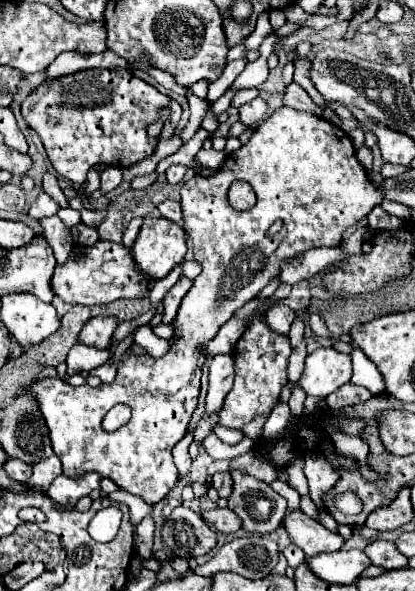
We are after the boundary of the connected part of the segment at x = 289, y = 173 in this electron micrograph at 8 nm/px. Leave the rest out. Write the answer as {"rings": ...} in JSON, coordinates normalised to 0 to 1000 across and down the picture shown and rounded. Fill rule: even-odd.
{"rings":[[[672,181],[648,201],[639,201],[610,222],[605,235],[581,252],[552,259],[542,276],[513,296],[465,296],[451,310],[441,310],[436,381],[460,404],[470,442],[489,452],[489,459],[465,472],[455,496],[441,503],[422,536],[422,567],[407,597],[393,604],[320,604],[306,594],[301,611],[282,624],[282,638],[267,651],[176,655],[133,638],[84,645],[65,655],[65,662],[75,662],[94,679],[99,699],[118,723],[128,763],[152,783],[152,804],[186,810],[205,800],[239,800],[243,807],[282,817],[292,827],[345,841],[354,851],[383,851],[431,810],[412,760],[441,743],[451,716],[460,712],[460,702],[475,689],[484,618],[494,611],[494,597],[480,594],[480,584],[513,574],[528,553],[542,550],[576,519],[605,509],[639,482],[653,479],[653,472],[672,469],[682,442],[706,438],[745,421],[812,418],[822,411],[827,391],[870,374],[918,340],[923,333],[908,327],[904,313],[889,306],[880,286],[855,266],[855,249],[841,228],[778,198],[711,188],[701,181]],[[561,306],[595,306],[610,316],[619,330],[610,354],[566,357],[552,347],[547,323]],[[667,371],[682,374],[682,384],[672,394],[648,398],[648,387]],[[282,682],[311,685],[320,702],[301,723],[263,733],[243,723],[243,712]]]}

